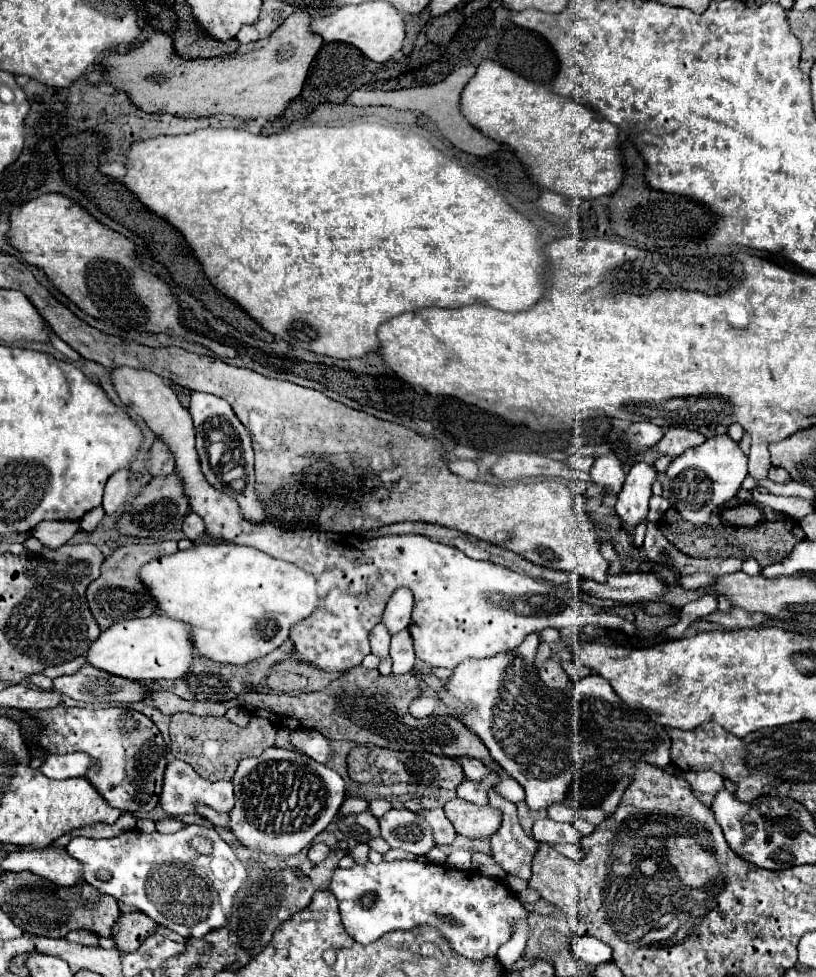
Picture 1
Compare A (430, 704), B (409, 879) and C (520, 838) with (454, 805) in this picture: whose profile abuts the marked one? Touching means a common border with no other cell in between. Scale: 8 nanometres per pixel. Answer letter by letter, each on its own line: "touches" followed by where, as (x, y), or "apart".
A: apart
B: apart
C: touches (501, 817)

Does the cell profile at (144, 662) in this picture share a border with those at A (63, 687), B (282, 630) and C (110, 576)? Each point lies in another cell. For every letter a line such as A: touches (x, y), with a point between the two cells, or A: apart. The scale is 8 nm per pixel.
A: touches (115, 674)
B: touches (185, 623)
C: touches (128, 619)

